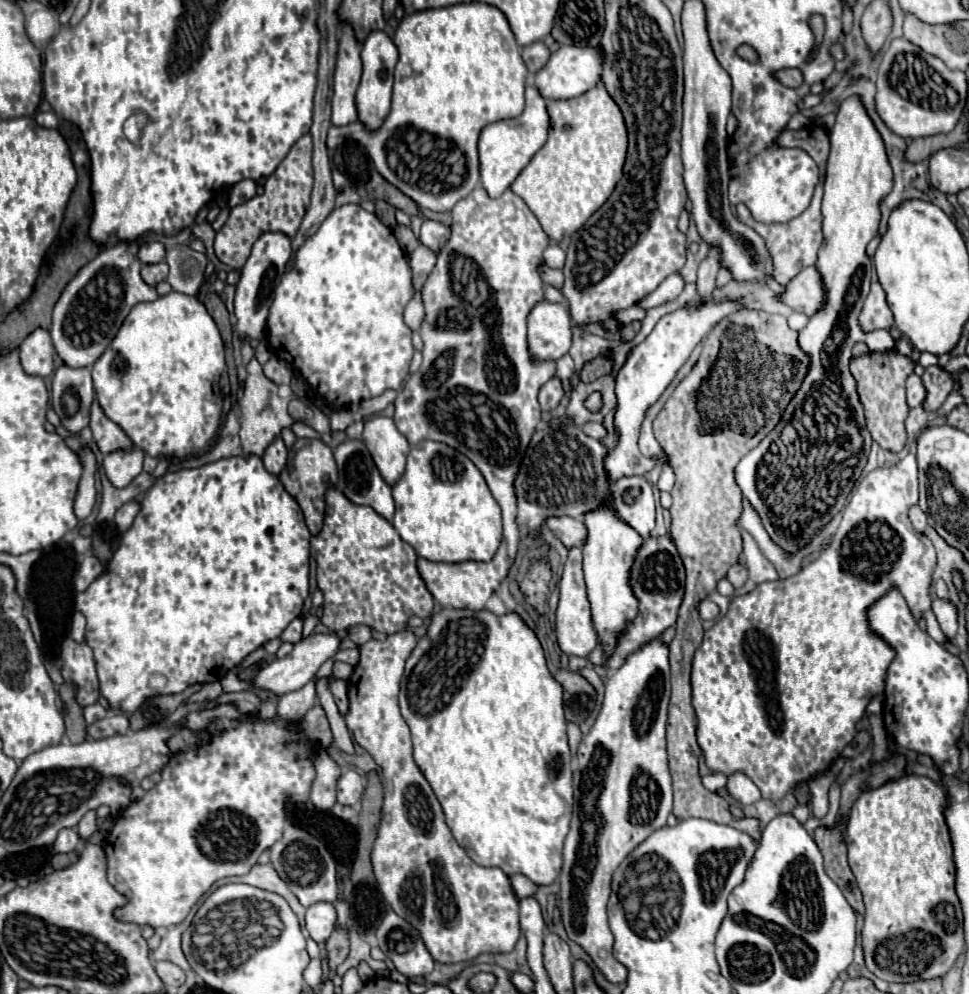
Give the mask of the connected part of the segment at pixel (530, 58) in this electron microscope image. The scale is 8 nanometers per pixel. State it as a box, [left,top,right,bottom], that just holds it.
[523,41,551,75]

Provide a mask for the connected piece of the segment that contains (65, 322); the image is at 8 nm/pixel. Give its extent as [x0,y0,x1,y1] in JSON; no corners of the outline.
[51,239,159,367]

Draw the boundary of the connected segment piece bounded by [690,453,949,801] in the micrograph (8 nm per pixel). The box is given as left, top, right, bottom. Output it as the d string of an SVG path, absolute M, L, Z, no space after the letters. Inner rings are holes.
M907 455L903 457L897 465L891 467L879 467L875 471L871 471L867 477L863 477L863 481L859 483L857 491L853 493L853 497L849 499L849 503L845 505L843 511L843 519L833 535L831 545L821 553L821 557L809 565L805 565L797 575L787 577L787 579L777 579L773 583L761 583L757 585L753 591L749 591L747 595L737 595L731 599L729 603L729 611L725 617L721 617L709 631L705 631L703 635L703 643L701 647L695 651L693 657L693 671L690 674L691 689L693 689L693 709L697 715L697 743L703 751L705 757L705 765L709 767L711 773L723 773L723 775L733 775L733 773L745 773L761 791L763 799L783 799L787 793L793 793L795 787L803 781L809 781L817 775L823 775L833 761L841 755L841 751L845 749L845 745L849 741L853 741L855 737L855 725L859 723L859 719L865 715L865 707L869 703L871 697L883 693L883 685L885 685L885 673L887 673L887 665L891 665L895 651L877 635L873 635L869 631L867 625L867 609L881 597L885 595L891 587L899 587L899 591L903 593L903 597L907 599L913 615L925 617L927 621L927 633L931 637L935 637L935 641L939 645L943 645L945 641L949 641L939 623L937 617L931 611L931 593L929 593L929 585L931 585L931 575L935 569L935 547L929 539L925 539L919 531L913 529L909 517L907 517L907 509L909 505L917 503L917 461L915 455Z

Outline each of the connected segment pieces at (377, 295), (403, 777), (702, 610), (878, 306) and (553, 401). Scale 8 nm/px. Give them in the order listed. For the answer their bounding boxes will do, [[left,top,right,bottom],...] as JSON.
[[267,203,413,407],[345,631,521,965],[699,599,719,619],[859,281,893,333],[539,377,563,411]]

